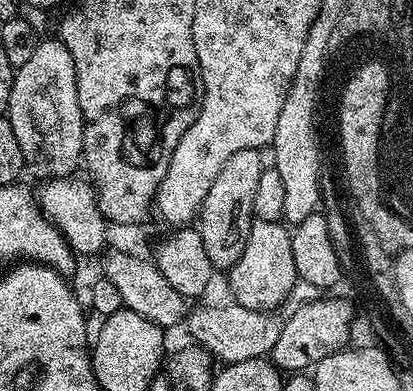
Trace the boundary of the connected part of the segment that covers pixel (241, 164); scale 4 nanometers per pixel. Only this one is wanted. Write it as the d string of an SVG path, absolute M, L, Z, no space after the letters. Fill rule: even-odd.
M260 148L241 149L241 153L233 153L225 165L213 177L213 185L209 185L209 193L205 193L205 201L199 206L197 229L201 233L201 241L205 241L205 254L209 256L212 268L216 272L230 272L231 266L245 253L245 241L249 241L249 233L255 210L253 196L257 189L257 181L265 170L265 163Z

